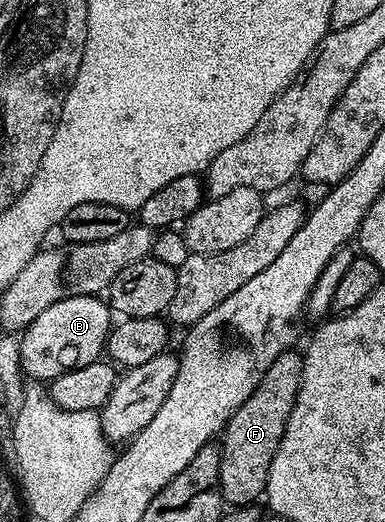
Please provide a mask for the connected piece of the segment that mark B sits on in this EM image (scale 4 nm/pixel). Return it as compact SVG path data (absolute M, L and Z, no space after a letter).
M99 295L61 298L54 306L46 306L19 337L20 364L25 374L36 382L51 382L70 370L90 366L101 359L108 343L108 329L113 323L113 313Z

